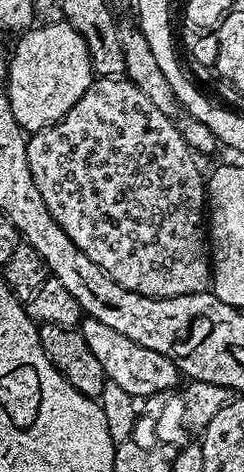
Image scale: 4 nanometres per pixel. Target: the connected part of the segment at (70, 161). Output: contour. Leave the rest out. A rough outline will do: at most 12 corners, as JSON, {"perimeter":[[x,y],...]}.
{"perimeter":[[126,78],[27,141],[66,238],[143,296],[209,291],[205,177]]}

